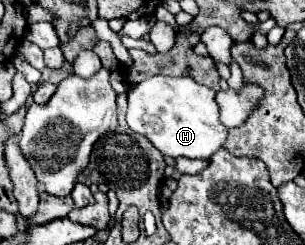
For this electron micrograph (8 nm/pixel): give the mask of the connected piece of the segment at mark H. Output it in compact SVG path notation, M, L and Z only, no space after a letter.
M152 75L136 87L130 87L126 121L130 129L148 137L160 153L170 157L210 161L218 149L224 149L228 139L228 129L220 121L220 107L214 101L214 91L192 81L192 77Z

